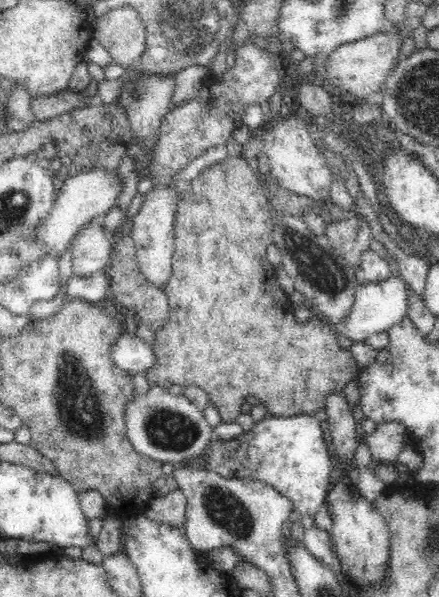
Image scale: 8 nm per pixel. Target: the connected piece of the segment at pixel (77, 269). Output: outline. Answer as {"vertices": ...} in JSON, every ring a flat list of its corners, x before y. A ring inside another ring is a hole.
{"vertices":[[98,215,77,229,71,238,71,268,76,276,86,278,108,267,113,248,111,234,103,224,104,217]]}

